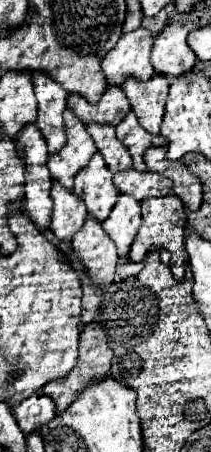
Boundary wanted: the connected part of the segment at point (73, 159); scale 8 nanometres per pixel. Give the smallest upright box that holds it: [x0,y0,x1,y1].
[47,110,97,190]

